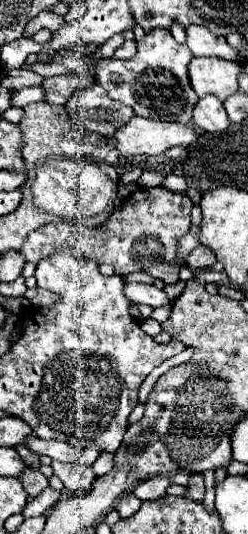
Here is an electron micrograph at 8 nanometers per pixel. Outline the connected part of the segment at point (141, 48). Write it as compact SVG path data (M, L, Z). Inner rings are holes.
M154 28L154 32L146 32L146 36L138 42L136 54L126 60L118 58L98 58L90 60L82 52L58 52L50 56L48 62L36 62L32 66L22 64L20 68L32 70L42 78L56 76L56 74L70 74L70 72L86 72L86 68L94 68L94 84L102 86L114 100L120 104L126 104L134 110L134 114L164 122L180 122L190 124L192 122L192 110L198 102L196 92L190 88L188 80L188 64L192 60L192 52L178 44L172 34L164 28Z

